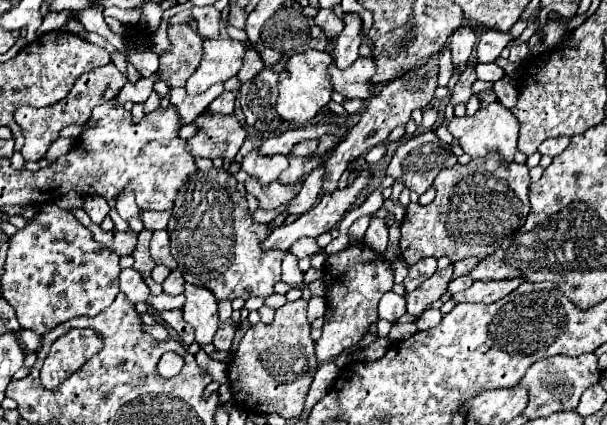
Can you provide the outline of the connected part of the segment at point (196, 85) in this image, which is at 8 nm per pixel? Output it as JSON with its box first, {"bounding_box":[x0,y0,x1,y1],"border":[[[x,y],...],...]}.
{"bounding_box":[186,24,246,96],"border":[[[224,24],[220,26],[220,38],[216,40],[204,40],[204,56],[200,62],[200,68],[192,74],[192,78],[186,82],[188,96],[196,96],[206,92],[212,84],[226,82],[228,78],[236,76],[242,66],[242,56],[246,48],[242,42],[232,40]]]}

